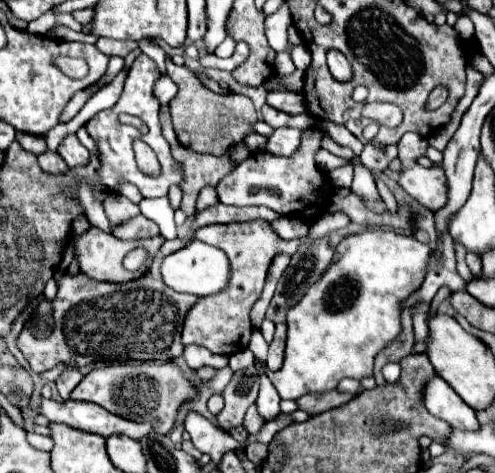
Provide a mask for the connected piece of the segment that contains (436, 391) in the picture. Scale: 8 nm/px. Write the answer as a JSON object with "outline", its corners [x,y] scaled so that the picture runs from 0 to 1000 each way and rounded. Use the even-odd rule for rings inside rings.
{"outline":[[[883,793],[859,810],[855,848],[871,877],[903,890],[911,903],[927,907],[968,903],[960,869],[935,844],[927,844],[927,835]]]}

